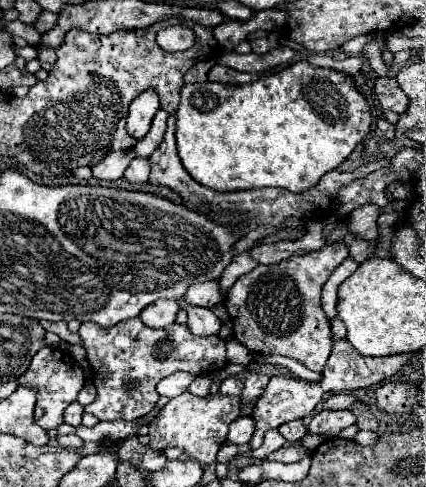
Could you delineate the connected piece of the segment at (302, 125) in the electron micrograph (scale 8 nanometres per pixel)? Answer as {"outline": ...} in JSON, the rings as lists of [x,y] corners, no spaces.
{"outline":[[[301,60],[247,86],[227,86],[217,82],[183,84],[175,138],[185,170],[207,188],[249,190],[275,186],[289,192],[303,192],[315,186],[325,172],[337,168],[367,136],[369,128],[369,106],[363,94],[357,92],[353,76],[317,68]]]}

